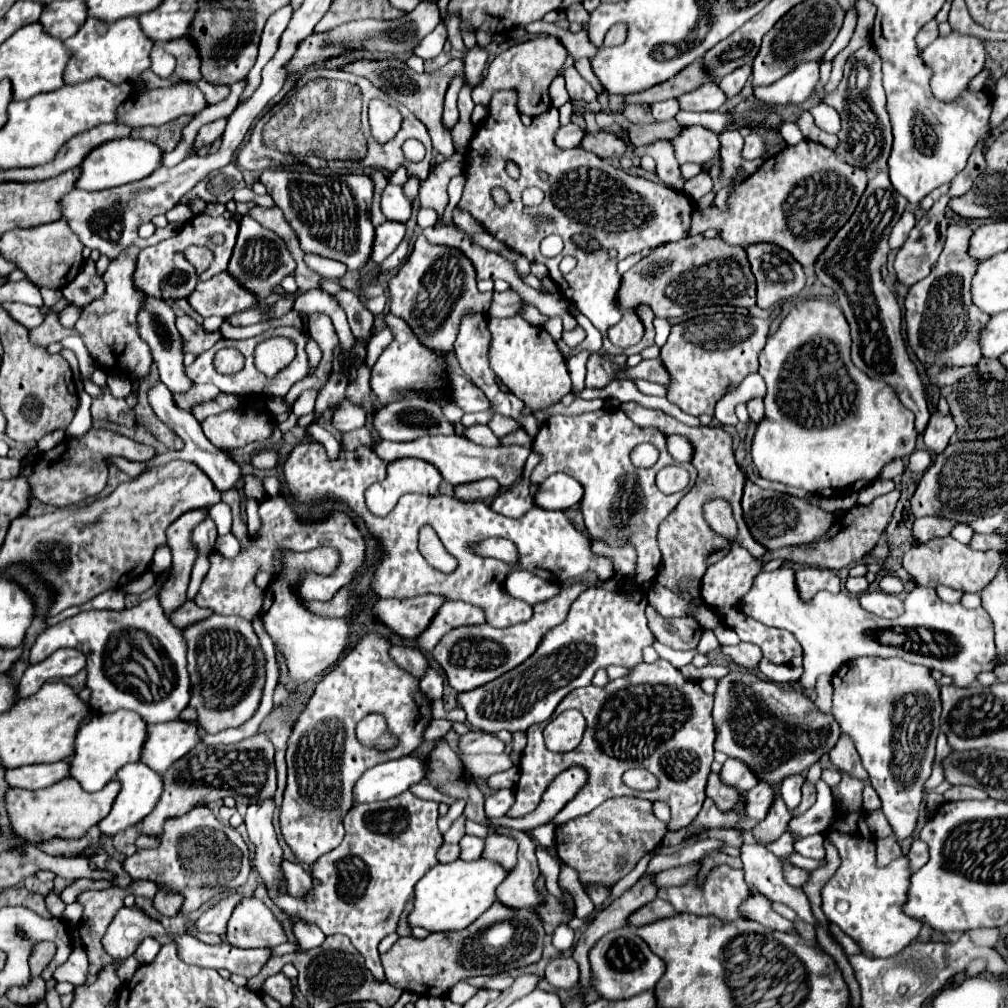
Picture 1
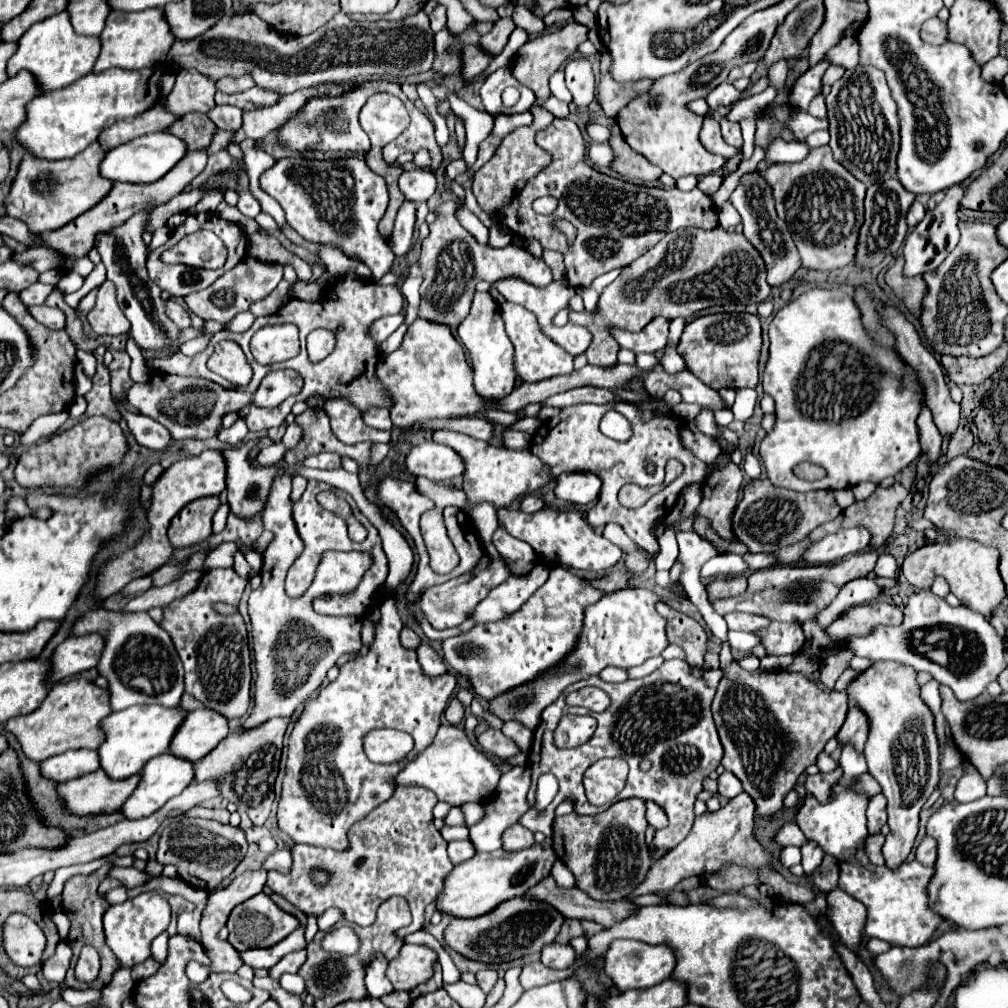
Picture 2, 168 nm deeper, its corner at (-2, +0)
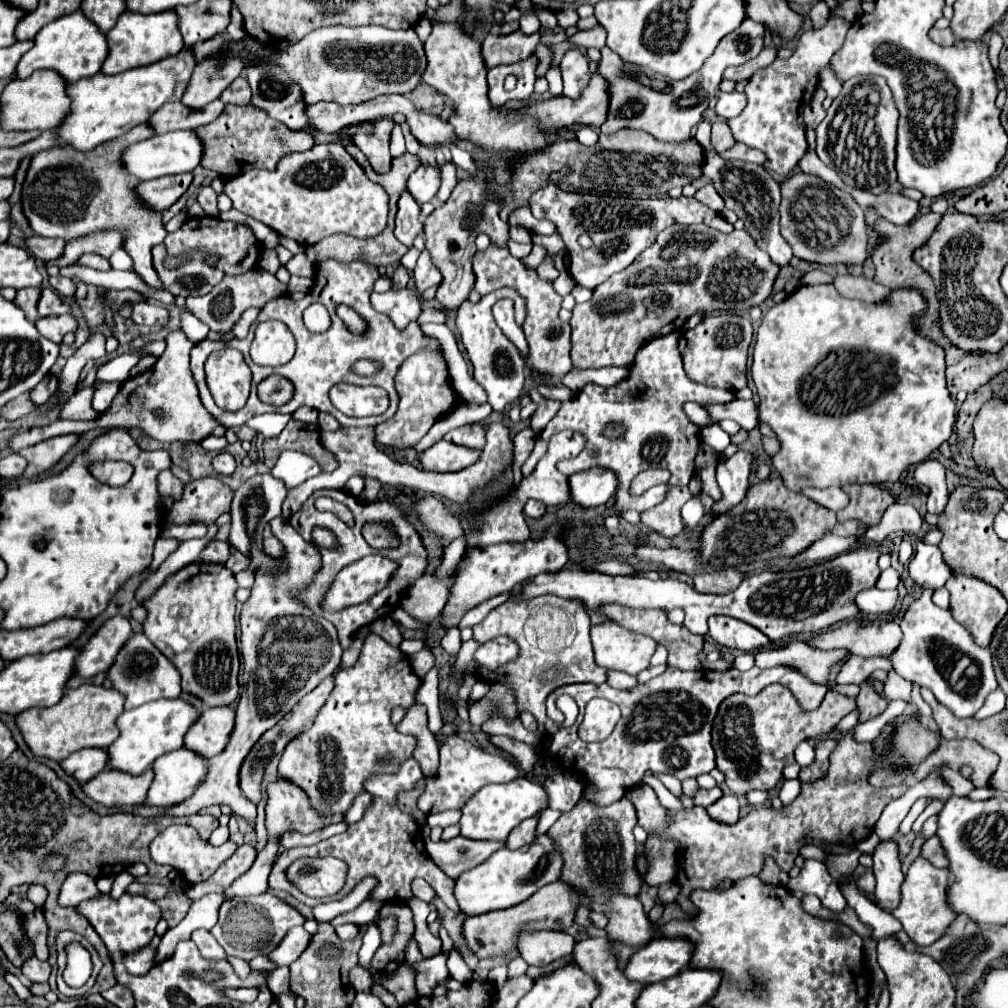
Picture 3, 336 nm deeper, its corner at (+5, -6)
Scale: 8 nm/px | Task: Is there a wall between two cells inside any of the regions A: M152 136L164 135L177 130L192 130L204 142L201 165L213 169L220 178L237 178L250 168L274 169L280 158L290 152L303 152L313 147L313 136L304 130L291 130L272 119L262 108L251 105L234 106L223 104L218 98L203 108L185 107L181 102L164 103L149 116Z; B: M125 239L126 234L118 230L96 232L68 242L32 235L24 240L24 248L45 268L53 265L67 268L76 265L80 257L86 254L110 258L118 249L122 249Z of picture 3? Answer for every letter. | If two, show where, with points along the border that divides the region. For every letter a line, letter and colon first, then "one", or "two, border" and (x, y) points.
A: two, border (224, 104), (223, 109), (216, 118), (192, 130)
B: two, border (65, 242), (62, 252), (58, 257), (42, 263)

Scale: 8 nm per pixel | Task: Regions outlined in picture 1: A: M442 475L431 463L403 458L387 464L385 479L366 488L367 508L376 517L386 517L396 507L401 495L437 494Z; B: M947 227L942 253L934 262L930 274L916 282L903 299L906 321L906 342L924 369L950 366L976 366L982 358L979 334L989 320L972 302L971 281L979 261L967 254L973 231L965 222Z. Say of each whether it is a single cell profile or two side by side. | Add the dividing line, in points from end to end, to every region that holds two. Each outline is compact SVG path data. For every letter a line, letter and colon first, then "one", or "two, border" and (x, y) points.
A: one
B: one

